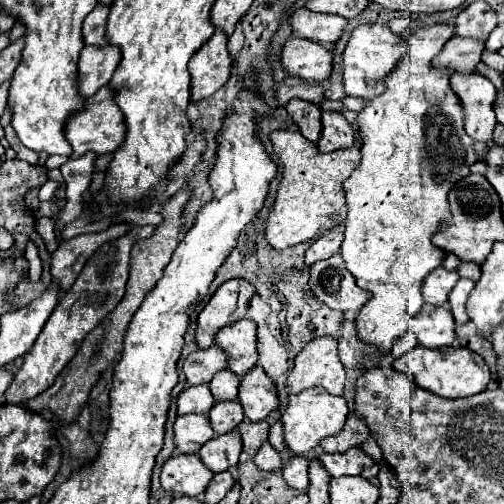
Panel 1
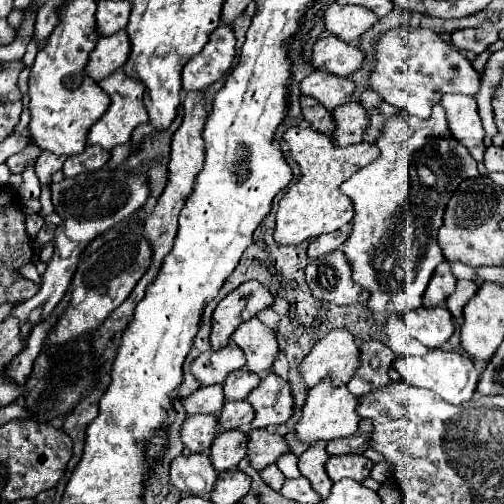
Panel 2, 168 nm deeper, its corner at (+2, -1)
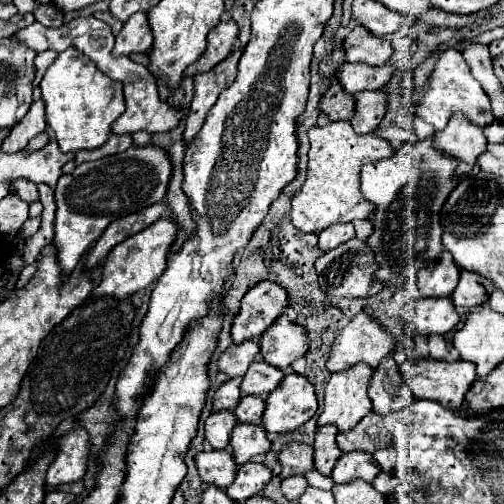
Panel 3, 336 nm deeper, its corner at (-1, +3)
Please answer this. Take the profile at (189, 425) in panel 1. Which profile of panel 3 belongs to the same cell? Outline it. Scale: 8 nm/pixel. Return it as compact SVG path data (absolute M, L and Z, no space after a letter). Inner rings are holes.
M220 411L220 413L212 413L206 423L206 441L210 443L212 449L226 449L230 443L230 433L236 427L238 419L232 411Z

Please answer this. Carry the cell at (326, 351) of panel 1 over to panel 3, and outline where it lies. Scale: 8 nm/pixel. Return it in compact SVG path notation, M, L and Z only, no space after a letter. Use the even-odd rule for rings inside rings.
M360 313L336 337L328 359L328 369L332 373L346 371L360 361L368 363L370 367L378 367L380 361L394 351L394 347L396 337L388 333L374 317Z

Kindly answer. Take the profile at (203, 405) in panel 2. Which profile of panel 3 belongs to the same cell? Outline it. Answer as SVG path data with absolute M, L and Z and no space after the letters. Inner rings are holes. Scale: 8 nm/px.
M234 377L230 381L226 381L216 393L214 393L214 403L212 403L212 411L218 413L218 411L234 411L234 407L238 405L242 393L240 393L240 383L242 383L242 377Z

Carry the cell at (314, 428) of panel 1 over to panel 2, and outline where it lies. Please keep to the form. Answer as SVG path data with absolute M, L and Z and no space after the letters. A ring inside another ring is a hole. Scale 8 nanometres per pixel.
M323 379L319 385L315 385L313 389L307 391L305 405L303 405L303 411L301 411L301 419L295 425L297 439L301 443L313 445L317 441L331 441L331 439L353 435L353 431L357 431L357 425L361 421L361 417L355 413L357 401L359 399L353 393L349 393L347 385L331 387L329 379Z

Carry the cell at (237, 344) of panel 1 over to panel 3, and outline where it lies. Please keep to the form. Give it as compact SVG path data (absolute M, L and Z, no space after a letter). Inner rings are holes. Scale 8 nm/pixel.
M282 315L260 337L260 353L266 363L288 369L294 359L304 357L308 351L308 331Z

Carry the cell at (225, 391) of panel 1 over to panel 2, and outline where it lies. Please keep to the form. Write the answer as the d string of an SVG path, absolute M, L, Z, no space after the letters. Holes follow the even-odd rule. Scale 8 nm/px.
M245 367L237 369L233 373L227 375L227 379L223 381L223 393L225 393L225 401L237 401L237 399L245 399L249 395L249 391L253 387L257 387L257 383L261 381L259 375L249 373Z

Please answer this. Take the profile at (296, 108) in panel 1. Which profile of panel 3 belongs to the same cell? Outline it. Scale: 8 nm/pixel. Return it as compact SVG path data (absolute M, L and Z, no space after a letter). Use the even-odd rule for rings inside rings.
M340 83L330 85L328 93L324 95L324 99L322 99L322 103L320 103L320 109L322 109L324 113L328 113L328 117L330 117L332 121L352 119L352 117L354 117L354 109L356 109L356 103L354 103L352 97L354 97L354 95L346 93Z

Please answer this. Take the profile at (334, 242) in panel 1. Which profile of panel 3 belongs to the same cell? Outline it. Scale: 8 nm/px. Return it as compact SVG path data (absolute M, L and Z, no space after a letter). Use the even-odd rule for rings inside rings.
M344 223L344 225L332 225L328 229L324 229L320 233L320 241L318 247L322 251L330 251L334 247L338 247L340 243L346 243L354 237L354 225L352 223Z

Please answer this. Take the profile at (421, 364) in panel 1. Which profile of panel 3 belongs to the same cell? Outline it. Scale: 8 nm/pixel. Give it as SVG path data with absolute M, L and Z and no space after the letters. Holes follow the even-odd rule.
M420 359L416 363L404 363L404 379L416 399L428 399L428 401L438 401L440 405L448 409L460 409L464 403L466 391L472 387L476 381L476 367L466 361L436 361L436 359Z

